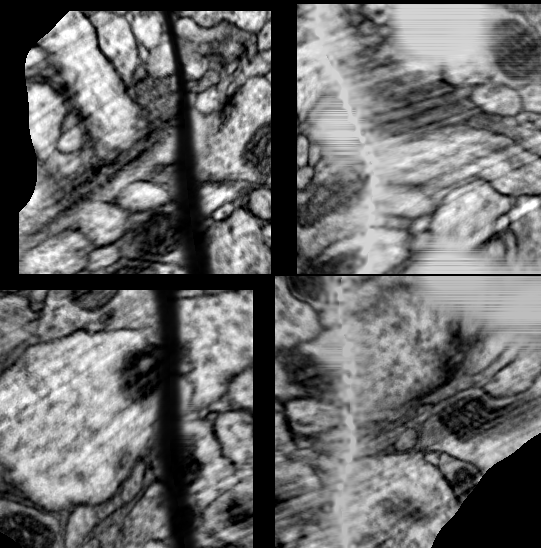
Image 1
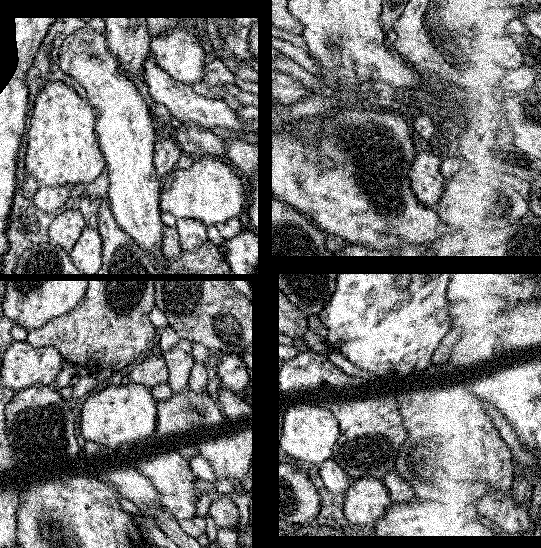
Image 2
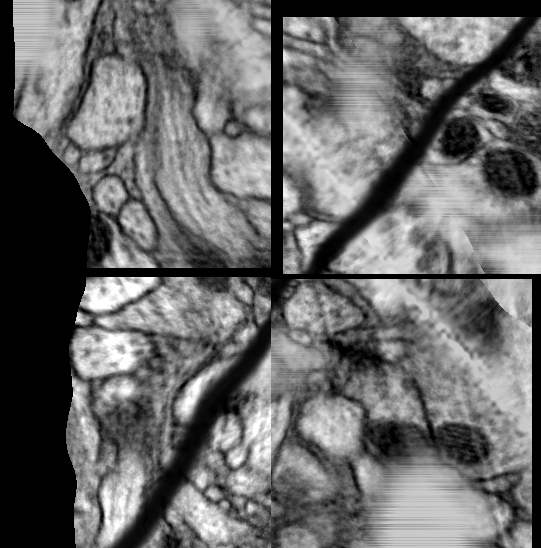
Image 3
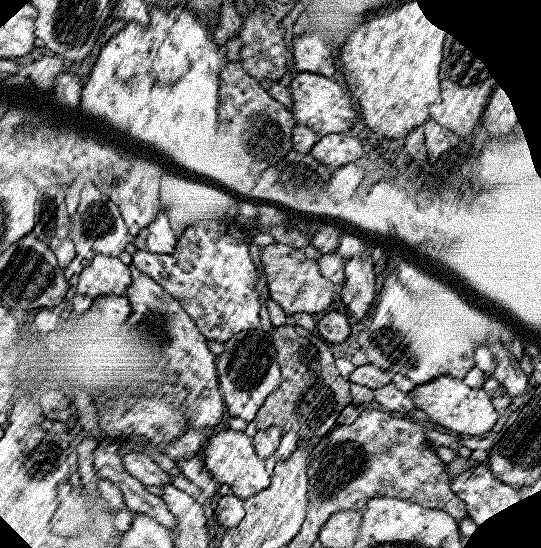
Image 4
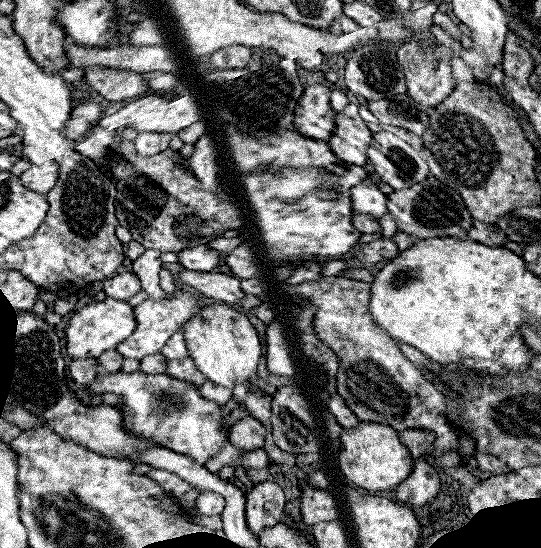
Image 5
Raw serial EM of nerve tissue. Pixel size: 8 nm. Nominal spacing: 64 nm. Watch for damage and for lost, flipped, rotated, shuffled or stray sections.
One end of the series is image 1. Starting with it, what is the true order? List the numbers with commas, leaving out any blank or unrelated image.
1, 3, 4, 2, 5

